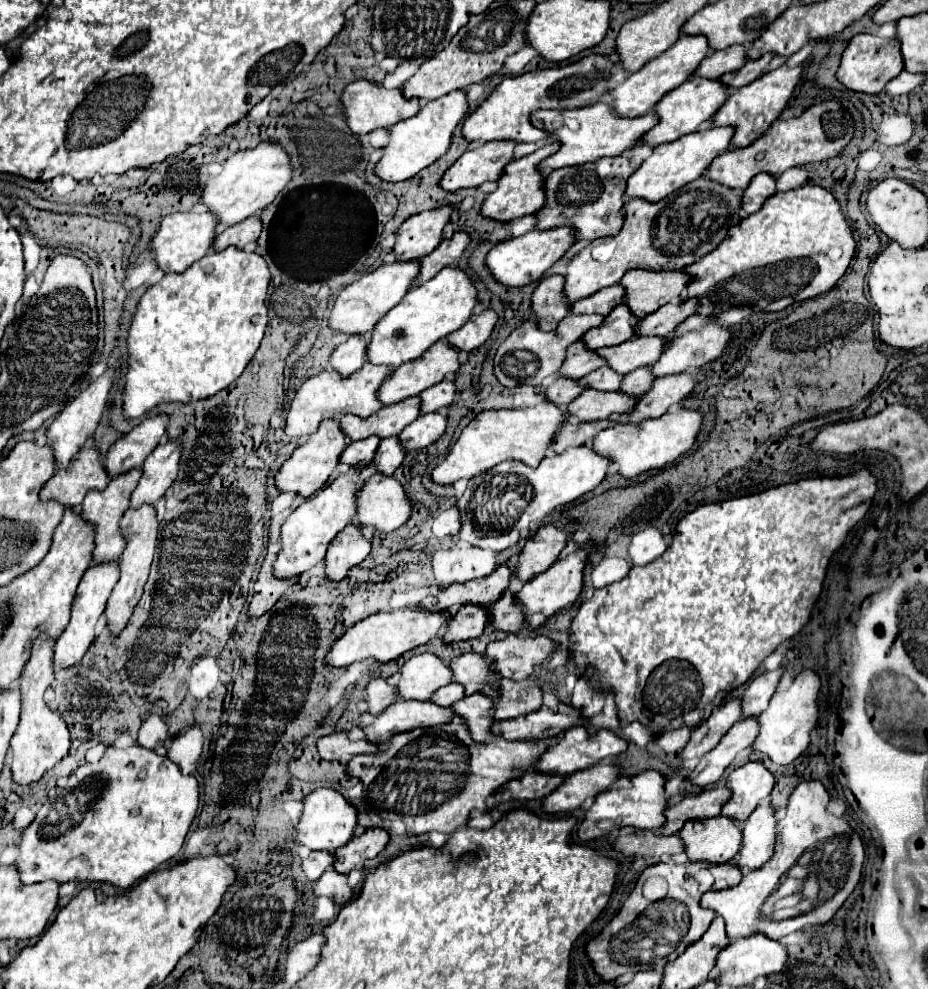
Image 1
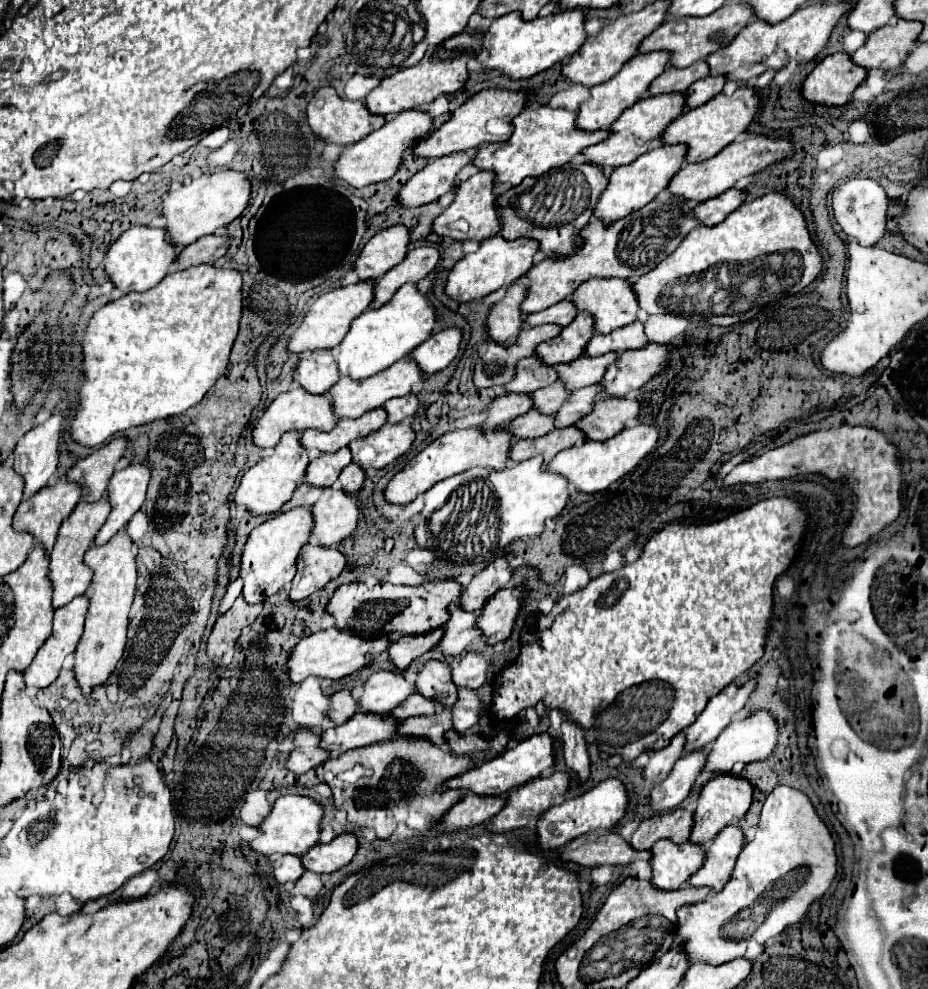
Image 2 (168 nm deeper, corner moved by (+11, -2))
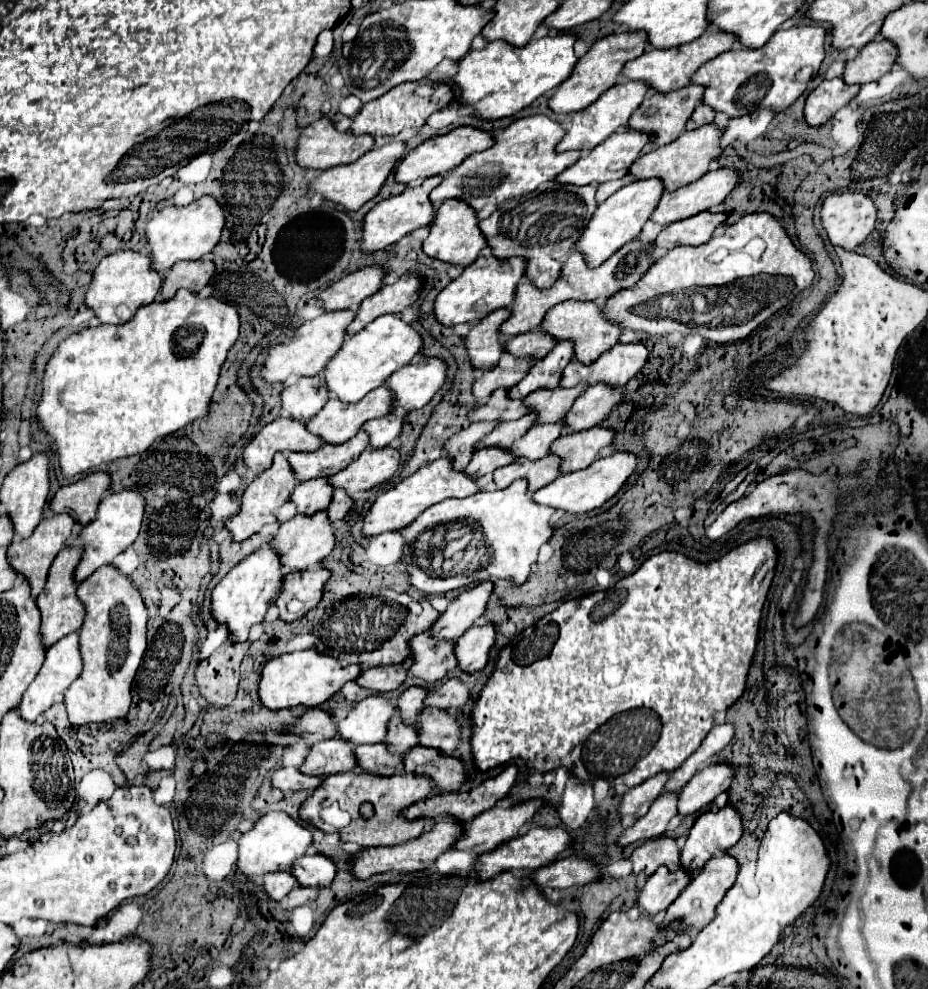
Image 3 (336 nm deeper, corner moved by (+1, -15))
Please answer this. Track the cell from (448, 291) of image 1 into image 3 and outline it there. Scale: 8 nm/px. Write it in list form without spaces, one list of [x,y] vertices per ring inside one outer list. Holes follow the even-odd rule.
[[[382,315],[342,343],[338,353],[322,371],[324,385],[330,395],[336,395],[344,403],[354,403],[374,387],[380,387],[394,371],[398,371],[398,367],[408,365],[410,359],[420,351],[420,345],[420,335],[408,323],[394,315]]]

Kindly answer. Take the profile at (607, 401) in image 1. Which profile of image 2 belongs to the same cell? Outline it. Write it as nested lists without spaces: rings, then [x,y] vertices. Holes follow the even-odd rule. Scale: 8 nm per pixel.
[[[534,408],[528,414],[524,414],[524,418],[512,420],[512,424],[508,428],[516,434],[516,440],[544,436],[556,428],[554,426],[554,414],[542,414],[540,410]]]

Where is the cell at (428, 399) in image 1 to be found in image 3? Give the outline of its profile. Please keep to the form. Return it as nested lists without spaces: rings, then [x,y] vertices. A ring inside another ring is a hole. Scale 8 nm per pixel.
[[[388,413],[384,417],[378,417],[378,419],[372,419],[368,423],[362,425],[362,431],[368,433],[370,437],[370,449],[380,449],[380,447],[386,447],[390,441],[394,441],[400,431],[402,431],[402,423],[404,419],[394,415],[394,413]]]

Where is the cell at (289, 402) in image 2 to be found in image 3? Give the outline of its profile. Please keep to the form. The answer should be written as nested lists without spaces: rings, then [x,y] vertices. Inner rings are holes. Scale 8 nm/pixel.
[[[280,417],[252,437],[252,441],[244,447],[242,459],[250,471],[262,473],[266,467],[270,467],[272,457],[278,451],[314,451],[314,447],[320,445],[322,441],[316,435],[310,435],[304,423]]]

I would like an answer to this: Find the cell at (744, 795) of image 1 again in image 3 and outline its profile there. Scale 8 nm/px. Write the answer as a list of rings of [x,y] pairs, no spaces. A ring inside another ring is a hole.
[[[726,805],[718,813],[702,813],[690,829],[690,837],[680,851],[682,869],[688,873],[700,871],[718,849],[730,849],[736,845],[740,835],[742,821],[734,807]]]

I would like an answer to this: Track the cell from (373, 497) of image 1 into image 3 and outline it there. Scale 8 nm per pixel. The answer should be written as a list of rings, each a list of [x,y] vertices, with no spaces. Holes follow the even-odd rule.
[[[320,511],[318,515],[304,517],[304,515],[294,515],[286,523],[282,523],[276,531],[276,535],[268,541],[270,549],[274,549],[280,557],[280,565],[288,571],[306,571],[314,569],[316,563],[320,563],[328,553],[332,553],[336,541],[334,541],[334,531],[330,519],[326,519],[326,511]]]

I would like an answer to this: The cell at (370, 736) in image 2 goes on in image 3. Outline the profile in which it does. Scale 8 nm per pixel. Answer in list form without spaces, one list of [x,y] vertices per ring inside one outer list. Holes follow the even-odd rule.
[[[328,739],[320,741],[310,747],[300,771],[306,775],[326,777],[332,773],[346,773],[354,771],[354,747],[350,743],[342,743],[342,739]]]

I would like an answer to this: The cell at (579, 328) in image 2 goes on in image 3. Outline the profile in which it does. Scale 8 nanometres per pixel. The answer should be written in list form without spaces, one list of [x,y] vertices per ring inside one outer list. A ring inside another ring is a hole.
[[[566,341],[556,343],[554,349],[544,359],[540,359],[538,363],[534,363],[528,369],[528,373],[522,381],[518,381],[514,387],[508,389],[508,397],[524,399],[526,395],[530,395],[538,389],[556,387],[558,379],[562,377],[562,371],[568,363],[570,363],[570,343],[566,343]]]

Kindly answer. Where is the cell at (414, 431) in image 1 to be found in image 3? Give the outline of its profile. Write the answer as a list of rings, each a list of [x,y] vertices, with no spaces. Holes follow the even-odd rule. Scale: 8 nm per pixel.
[[[364,449],[362,455],[356,461],[352,461],[344,471],[328,477],[328,483],[334,489],[344,489],[348,495],[352,495],[356,491],[366,491],[388,481],[396,473],[398,465],[400,453],[396,449]]]

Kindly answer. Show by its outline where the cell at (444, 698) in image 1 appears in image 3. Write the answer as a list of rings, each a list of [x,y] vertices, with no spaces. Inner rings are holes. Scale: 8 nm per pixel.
[[[394,713],[392,719],[388,719],[386,737],[382,743],[388,745],[388,751],[402,753],[402,751],[406,751],[406,747],[418,745],[418,731],[412,725],[404,725],[400,721],[400,717]]]

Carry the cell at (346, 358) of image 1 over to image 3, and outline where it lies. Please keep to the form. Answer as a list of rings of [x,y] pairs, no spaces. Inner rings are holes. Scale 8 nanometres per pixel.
[[[318,377],[298,379],[294,385],[286,387],[280,393],[280,407],[292,419],[306,423],[326,405],[326,399],[328,395],[326,391],[322,391],[322,383],[318,383]]]

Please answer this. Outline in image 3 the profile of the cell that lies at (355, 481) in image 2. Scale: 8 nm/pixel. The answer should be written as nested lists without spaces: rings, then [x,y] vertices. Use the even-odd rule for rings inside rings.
[[[334,491],[332,493],[332,501],[328,505],[328,519],[330,521],[338,521],[344,519],[344,515],[350,511],[352,507],[352,499],[346,495],[346,491]]]

